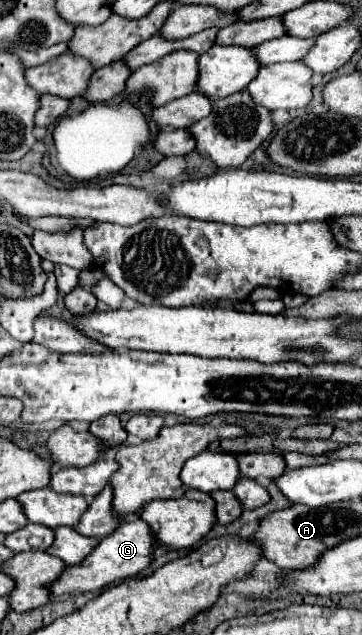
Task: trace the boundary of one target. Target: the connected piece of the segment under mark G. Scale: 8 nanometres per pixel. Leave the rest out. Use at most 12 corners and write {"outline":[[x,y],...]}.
{"outline":[[122,523],[46,585],[58,599],[104,589],[150,565],[154,537]]}

